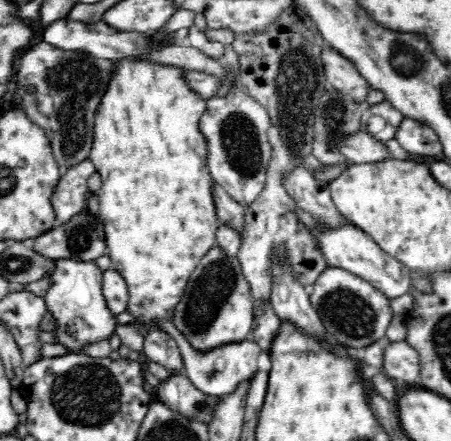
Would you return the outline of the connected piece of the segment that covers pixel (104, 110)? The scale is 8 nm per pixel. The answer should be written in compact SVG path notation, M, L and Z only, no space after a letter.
M121 59L114 62L115 72L94 116L94 141L92 149L90 149L89 159L94 163L94 167L96 167L96 171L102 179L102 186L97 195L100 200L99 218L101 219L101 228L105 232L107 254L112 259L115 271L119 272L127 282L129 294L127 310L132 316L136 316L136 321L133 324L136 324L142 332L148 334L154 328L160 329L160 323L158 323L160 320L172 321L172 310L176 308L176 304L180 302L182 295L184 295L190 274L201 261L201 258L213 246L217 245L215 238L220 221L217 217L214 194L211 188L213 176L207 165L207 142L200 132L200 120L202 113L206 110L207 102L190 89L190 86L186 83L186 73L182 69L178 69L178 66L158 65L150 63L146 59Z

